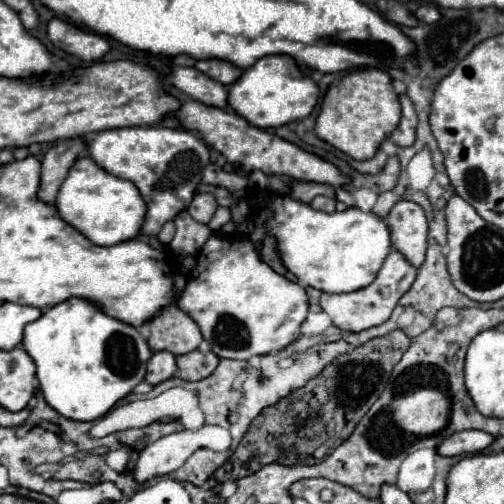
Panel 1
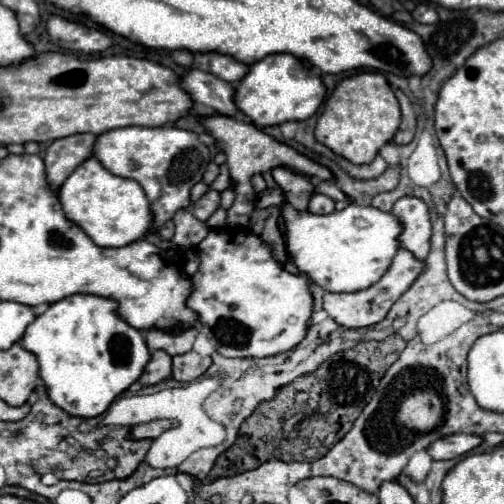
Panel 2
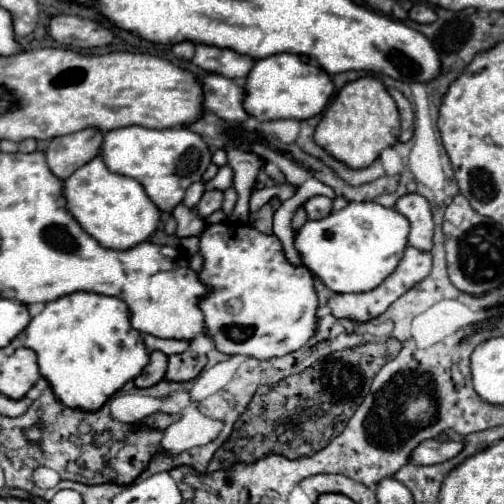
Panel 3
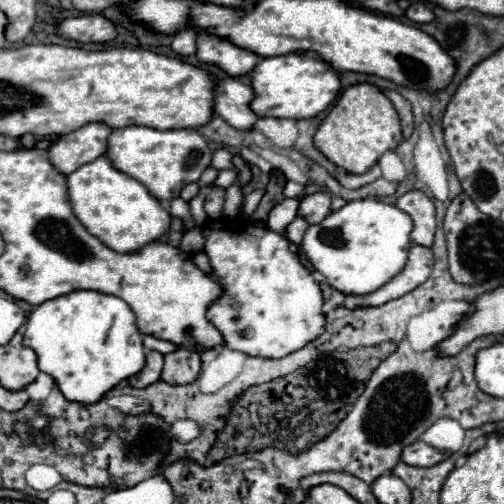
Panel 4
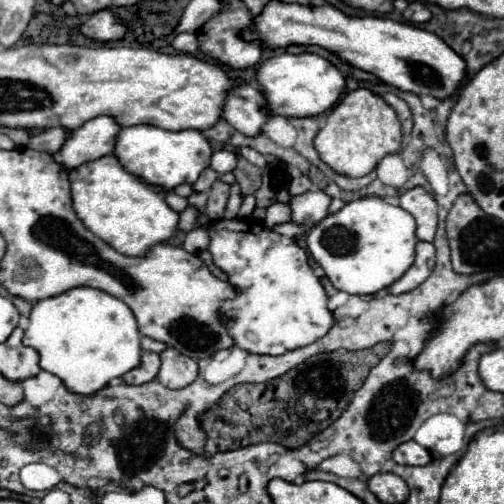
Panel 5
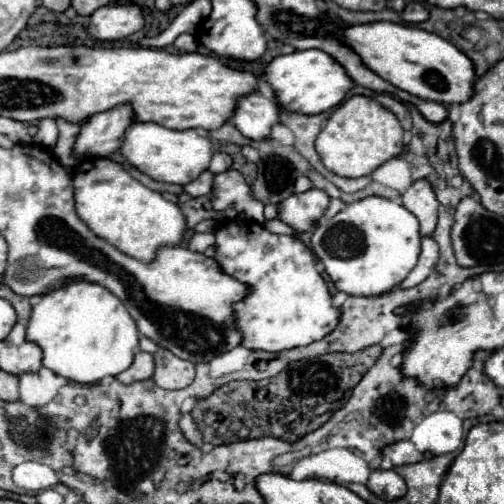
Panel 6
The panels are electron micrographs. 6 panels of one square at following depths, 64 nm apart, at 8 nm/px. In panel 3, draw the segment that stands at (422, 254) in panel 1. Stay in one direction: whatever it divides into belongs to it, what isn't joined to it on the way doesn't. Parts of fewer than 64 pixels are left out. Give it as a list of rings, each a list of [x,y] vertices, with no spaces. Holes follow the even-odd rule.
[[[406,194],[406,196],[398,198],[394,208],[410,220],[408,242],[418,250],[430,252],[434,220],[432,220],[432,210],[430,210],[428,200],[420,194]]]

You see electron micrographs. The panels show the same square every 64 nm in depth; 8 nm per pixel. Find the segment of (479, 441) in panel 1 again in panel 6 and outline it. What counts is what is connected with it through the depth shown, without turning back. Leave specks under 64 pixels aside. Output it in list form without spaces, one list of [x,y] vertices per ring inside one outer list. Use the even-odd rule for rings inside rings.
[[[402,440],[396,444],[388,444],[380,450],[382,458],[390,458],[394,466],[400,464],[412,464],[412,462],[420,462],[424,456],[414,448],[414,444],[410,440]]]

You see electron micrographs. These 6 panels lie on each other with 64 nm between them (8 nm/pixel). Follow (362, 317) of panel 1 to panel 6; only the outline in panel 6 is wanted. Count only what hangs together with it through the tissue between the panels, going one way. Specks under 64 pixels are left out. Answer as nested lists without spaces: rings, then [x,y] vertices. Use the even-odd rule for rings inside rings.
[[[424,236],[424,238],[422,238],[422,252],[420,252],[418,264],[416,264],[416,268],[406,276],[406,280],[404,280],[400,286],[402,286],[402,288],[418,286],[420,282],[424,282],[424,280],[434,272],[436,262],[438,262],[438,244],[436,244],[434,238]]]

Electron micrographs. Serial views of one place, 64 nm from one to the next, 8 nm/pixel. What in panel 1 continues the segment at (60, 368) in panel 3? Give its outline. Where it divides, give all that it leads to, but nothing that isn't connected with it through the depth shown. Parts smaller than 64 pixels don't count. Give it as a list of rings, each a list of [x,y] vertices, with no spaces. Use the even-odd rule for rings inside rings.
[[[68,298],[24,330],[22,348],[36,362],[36,376],[46,402],[70,420],[96,420],[104,416],[118,400],[134,390],[146,376],[146,362],[152,356],[140,332],[104,314],[94,302]]]

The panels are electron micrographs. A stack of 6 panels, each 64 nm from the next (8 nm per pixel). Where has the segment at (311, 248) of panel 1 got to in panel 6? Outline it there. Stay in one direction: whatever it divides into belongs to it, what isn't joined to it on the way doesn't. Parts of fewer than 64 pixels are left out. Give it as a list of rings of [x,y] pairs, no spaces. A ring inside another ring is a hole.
[[[368,196],[348,204],[334,218],[318,222],[312,248],[338,290],[350,296],[380,296],[396,288],[416,266],[420,240],[420,222],[412,212],[388,198]]]

